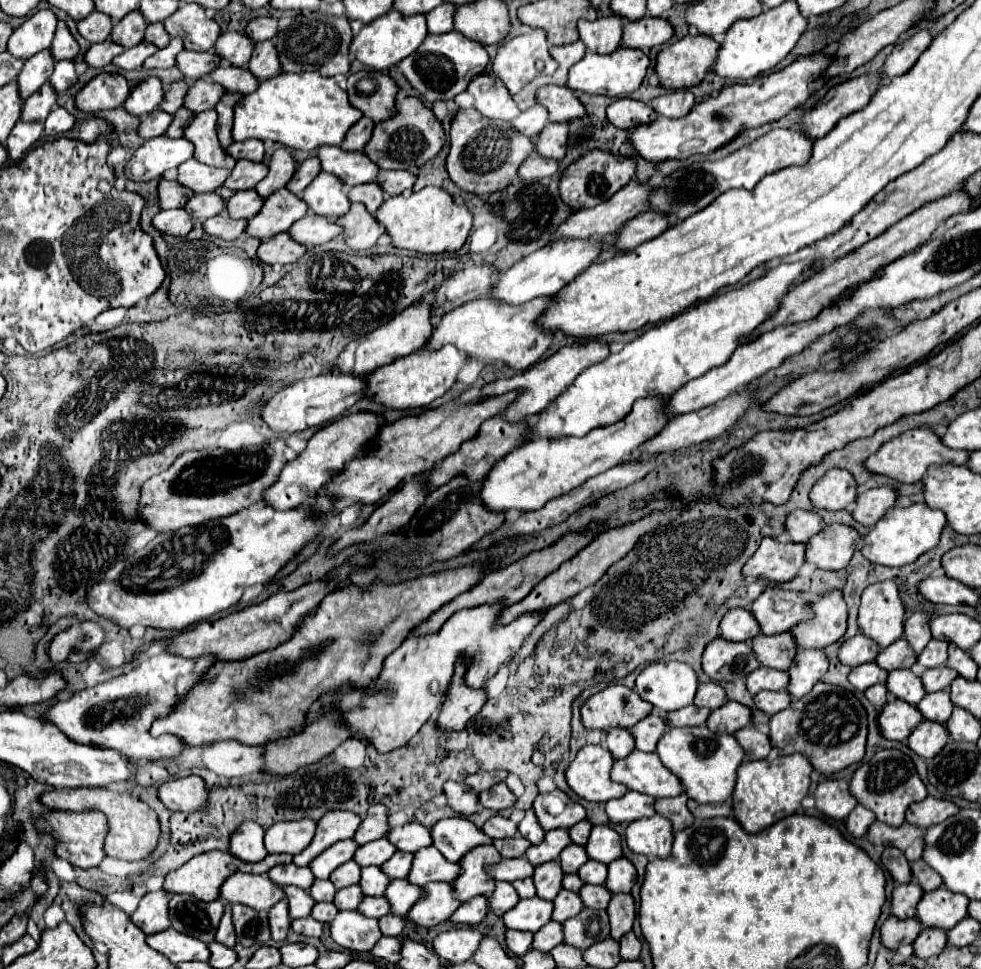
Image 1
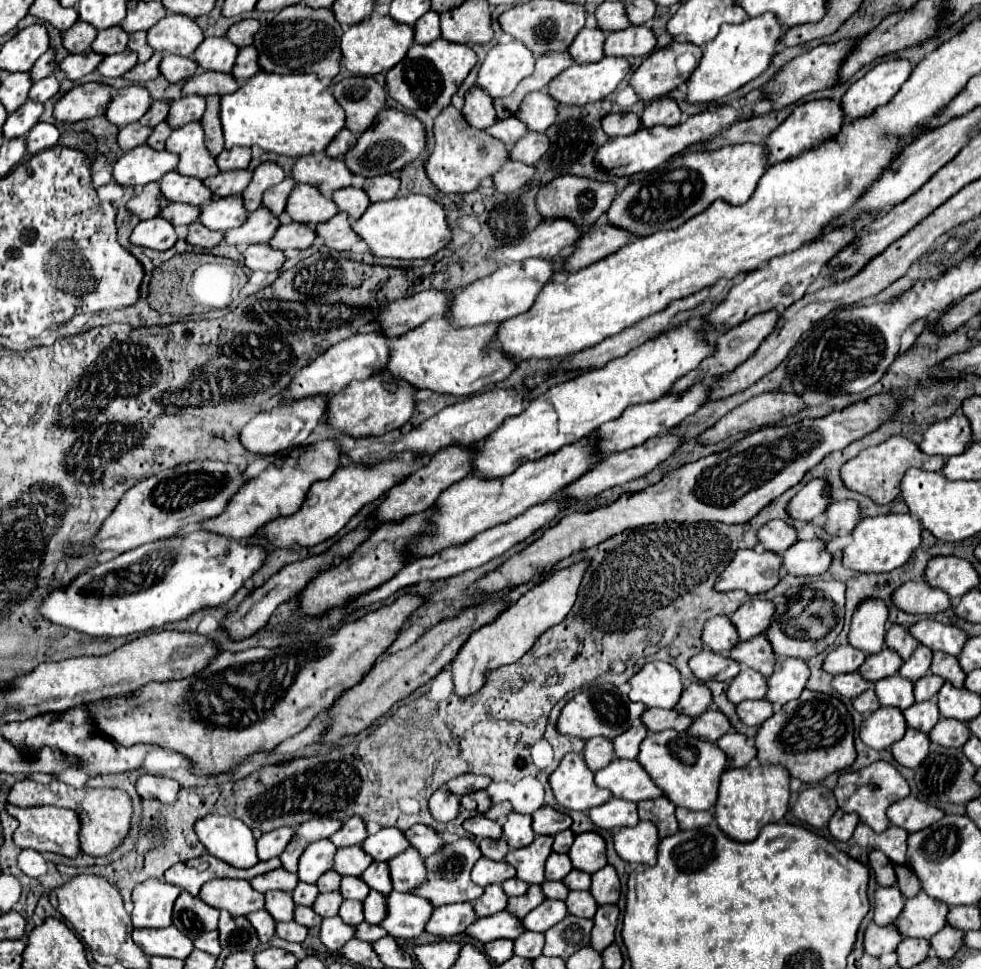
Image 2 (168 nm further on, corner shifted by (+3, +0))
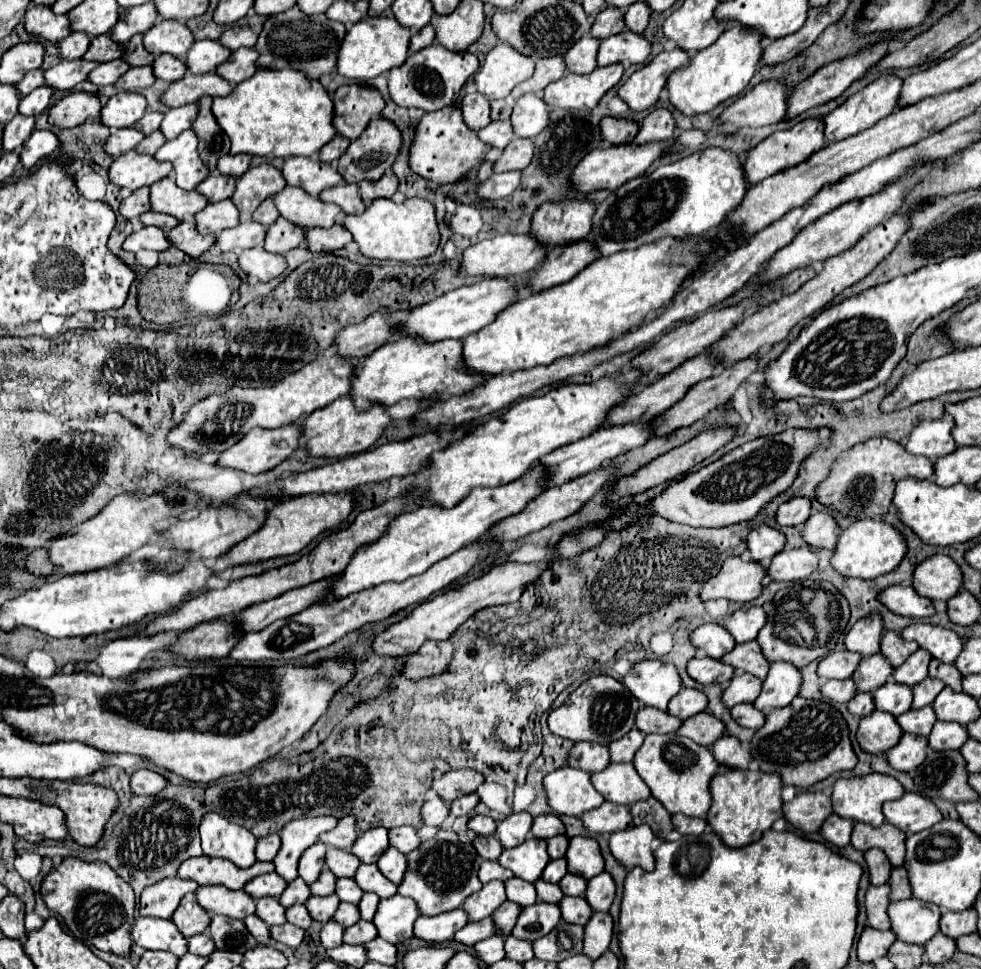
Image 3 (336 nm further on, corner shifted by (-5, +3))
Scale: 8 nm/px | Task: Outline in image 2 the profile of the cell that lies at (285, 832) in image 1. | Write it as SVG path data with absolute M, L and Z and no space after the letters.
M281 827L281 829L275 829L275 831L263 833L261 839L257 841L257 857L259 857L259 861L267 861L271 857L279 857L281 851L285 851L293 831L295 829Z

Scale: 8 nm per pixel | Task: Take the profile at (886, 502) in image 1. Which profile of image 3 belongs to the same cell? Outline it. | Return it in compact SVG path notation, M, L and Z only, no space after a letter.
M821 510L811 514L811 518L805 522L803 528L803 538L811 548L835 548L837 544L837 534L839 534L839 524L833 518L829 510Z

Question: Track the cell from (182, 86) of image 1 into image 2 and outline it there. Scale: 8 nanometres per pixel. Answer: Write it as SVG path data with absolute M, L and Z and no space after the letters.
M155 101L155 103L151 103L149 111L139 119L139 123L147 125L147 127L155 127L167 117L167 113L169 113L169 103L167 101Z

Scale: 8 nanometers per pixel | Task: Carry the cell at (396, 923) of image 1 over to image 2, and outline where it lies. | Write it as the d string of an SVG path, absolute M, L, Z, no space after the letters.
M363 921L363 923L359 923L355 927L355 939L359 939L359 941L373 943L373 941L377 941L381 937L385 937L385 931L381 931L379 925L369 925L369 923Z

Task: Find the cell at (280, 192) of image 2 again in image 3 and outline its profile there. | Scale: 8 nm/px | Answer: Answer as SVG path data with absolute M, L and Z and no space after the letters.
M267 198L267 200L255 210L253 220L261 222L261 224L265 224L265 226L271 226L279 216L281 216L281 214L277 212L277 206L273 204L273 198Z

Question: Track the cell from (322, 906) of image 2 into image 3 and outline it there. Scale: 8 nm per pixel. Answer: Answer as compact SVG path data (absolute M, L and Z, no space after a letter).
M331 894L331 896L311 896L307 900L307 910L311 914L313 920L319 920L319 922L329 922L333 918L333 912L337 912L339 908L339 896L337 894Z

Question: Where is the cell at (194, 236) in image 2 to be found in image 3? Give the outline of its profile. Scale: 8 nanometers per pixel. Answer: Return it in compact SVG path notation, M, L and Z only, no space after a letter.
M183 220L179 226L175 226L169 232L169 240L175 248L183 250L191 258L199 258L205 250L209 250L215 244L215 236L201 236L195 228L193 220Z

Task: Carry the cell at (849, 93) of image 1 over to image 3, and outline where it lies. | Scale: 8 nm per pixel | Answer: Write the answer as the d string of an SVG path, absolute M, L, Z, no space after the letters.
M805 118L801 122L797 122L793 128L783 130L783 132L775 132L769 138L765 138L763 142L759 142L747 156L745 160L745 172L749 176L749 180L753 184L761 182L767 176L773 176L777 172L783 172L795 164L805 162L809 156L813 156L813 152L817 152L819 148L825 146L825 122L823 118Z

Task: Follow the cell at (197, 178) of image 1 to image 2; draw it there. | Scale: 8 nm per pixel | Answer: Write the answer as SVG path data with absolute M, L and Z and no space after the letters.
M177 171L167 173L159 181L159 189L161 189L161 195L167 201L189 203L189 205L195 205L195 207L203 207L213 197L213 193L203 185L203 181L177 175Z

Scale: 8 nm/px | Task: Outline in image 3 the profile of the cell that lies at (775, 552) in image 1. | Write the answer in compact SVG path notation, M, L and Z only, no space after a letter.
M733 556L725 560L719 574L703 586L701 598L727 598L733 602L751 602L761 594L763 578L765 566L755 564L753 560L747 562L741 556Z

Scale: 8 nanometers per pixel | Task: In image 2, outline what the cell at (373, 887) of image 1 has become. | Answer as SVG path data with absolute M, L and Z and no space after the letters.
M343 877L339 893L343 895L343 899L363 901L367 897L367 893L369 893L369 887L365 887L365 883L361 883L359 877Z

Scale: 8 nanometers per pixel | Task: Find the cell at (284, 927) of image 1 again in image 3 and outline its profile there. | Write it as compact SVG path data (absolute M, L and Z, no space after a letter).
M255 914L247 916L247 918L245 918L245 926L247 926L247 930L257 938L259 944L269 944L269 942L271 942L269 926L267 926L259 916L255 916Z

